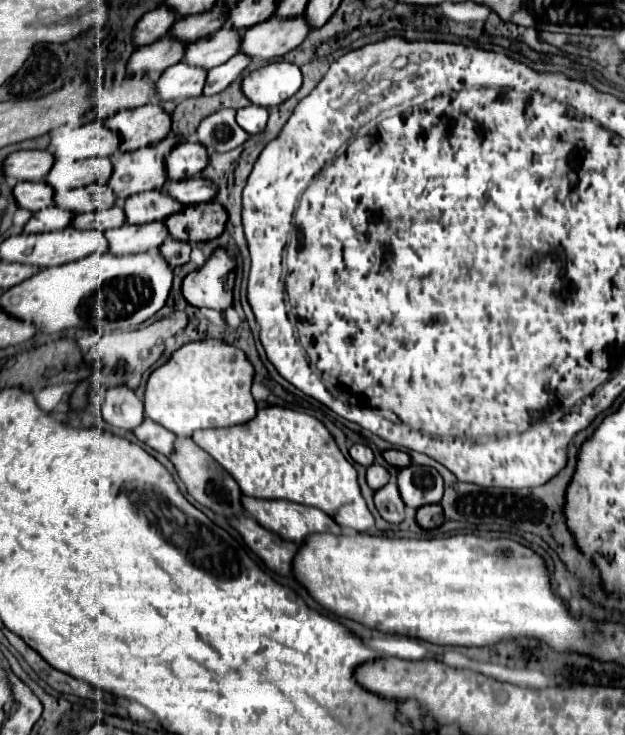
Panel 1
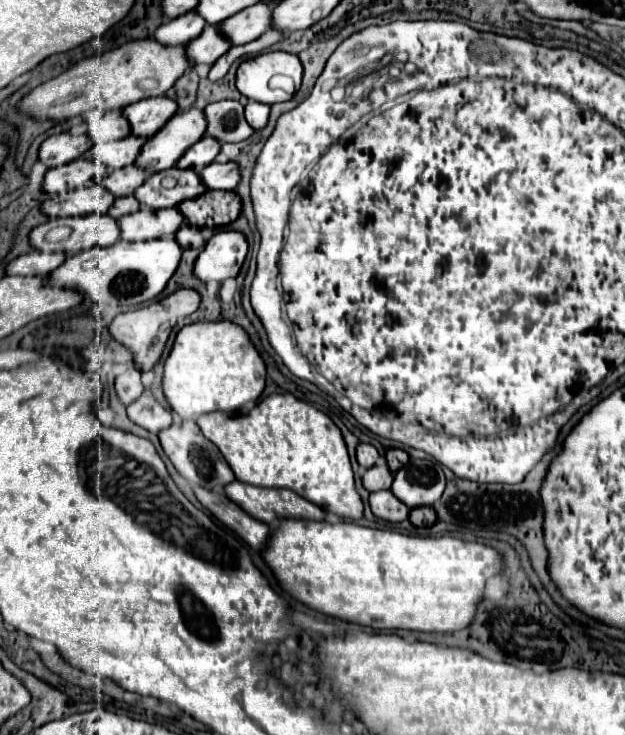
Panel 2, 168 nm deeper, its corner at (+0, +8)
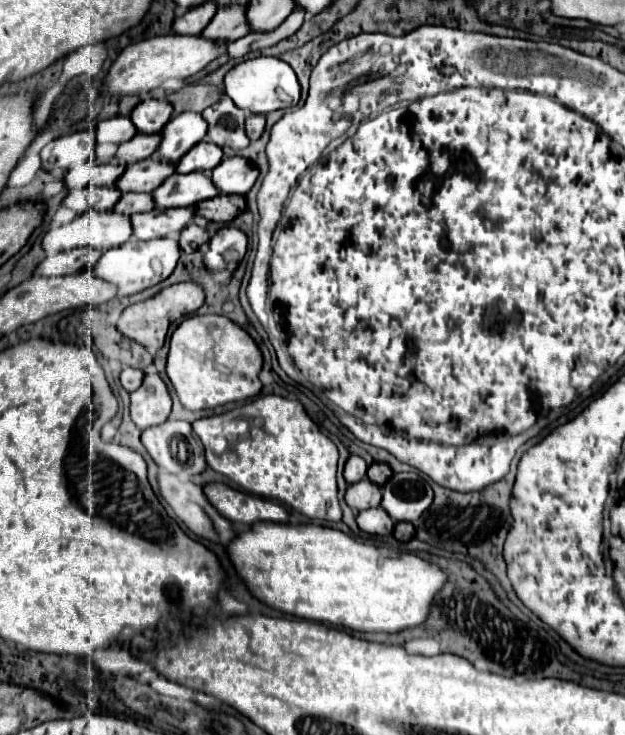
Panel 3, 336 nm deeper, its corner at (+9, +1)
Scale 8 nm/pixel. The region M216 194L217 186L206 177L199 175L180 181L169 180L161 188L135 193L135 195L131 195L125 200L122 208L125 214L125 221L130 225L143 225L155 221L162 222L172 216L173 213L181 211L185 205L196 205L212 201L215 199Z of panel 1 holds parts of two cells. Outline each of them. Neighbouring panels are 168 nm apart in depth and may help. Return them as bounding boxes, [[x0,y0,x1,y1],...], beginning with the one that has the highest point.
[[161,175,217,206],[122,188,183,225]]

